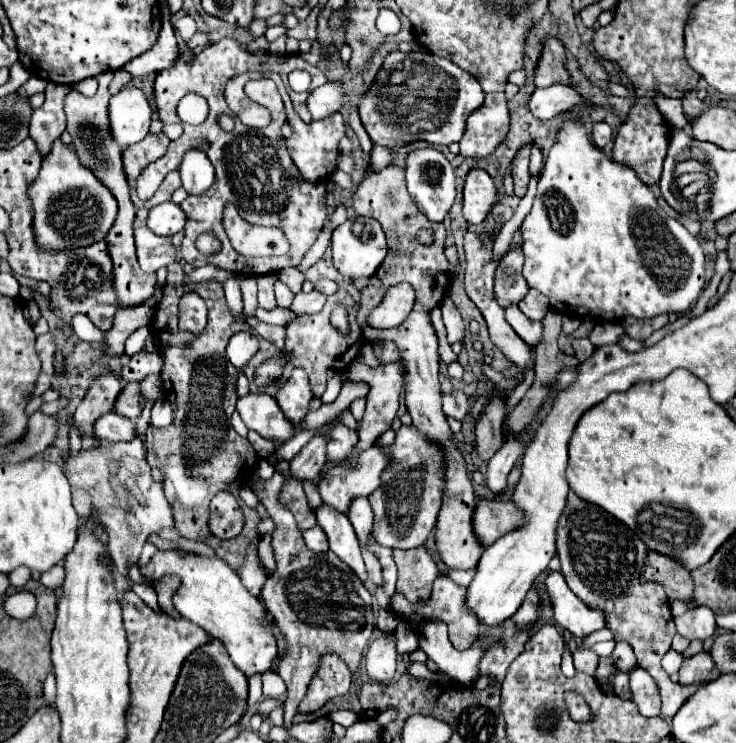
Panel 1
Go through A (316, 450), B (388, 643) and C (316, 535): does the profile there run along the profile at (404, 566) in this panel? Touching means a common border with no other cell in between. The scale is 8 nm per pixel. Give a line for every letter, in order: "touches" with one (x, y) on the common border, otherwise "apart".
A: apart
B: apart
C: apart

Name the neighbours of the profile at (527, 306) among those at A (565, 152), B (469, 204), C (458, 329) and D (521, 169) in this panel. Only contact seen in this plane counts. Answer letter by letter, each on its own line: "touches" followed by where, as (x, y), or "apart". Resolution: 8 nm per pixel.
A: touches (542, 294)
B: apart
C: apart
D: apart

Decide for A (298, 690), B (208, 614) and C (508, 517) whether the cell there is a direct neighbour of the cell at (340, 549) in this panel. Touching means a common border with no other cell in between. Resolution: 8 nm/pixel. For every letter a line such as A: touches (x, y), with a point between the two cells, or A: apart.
A: touches (347, 565)
B: apart
C: apart

